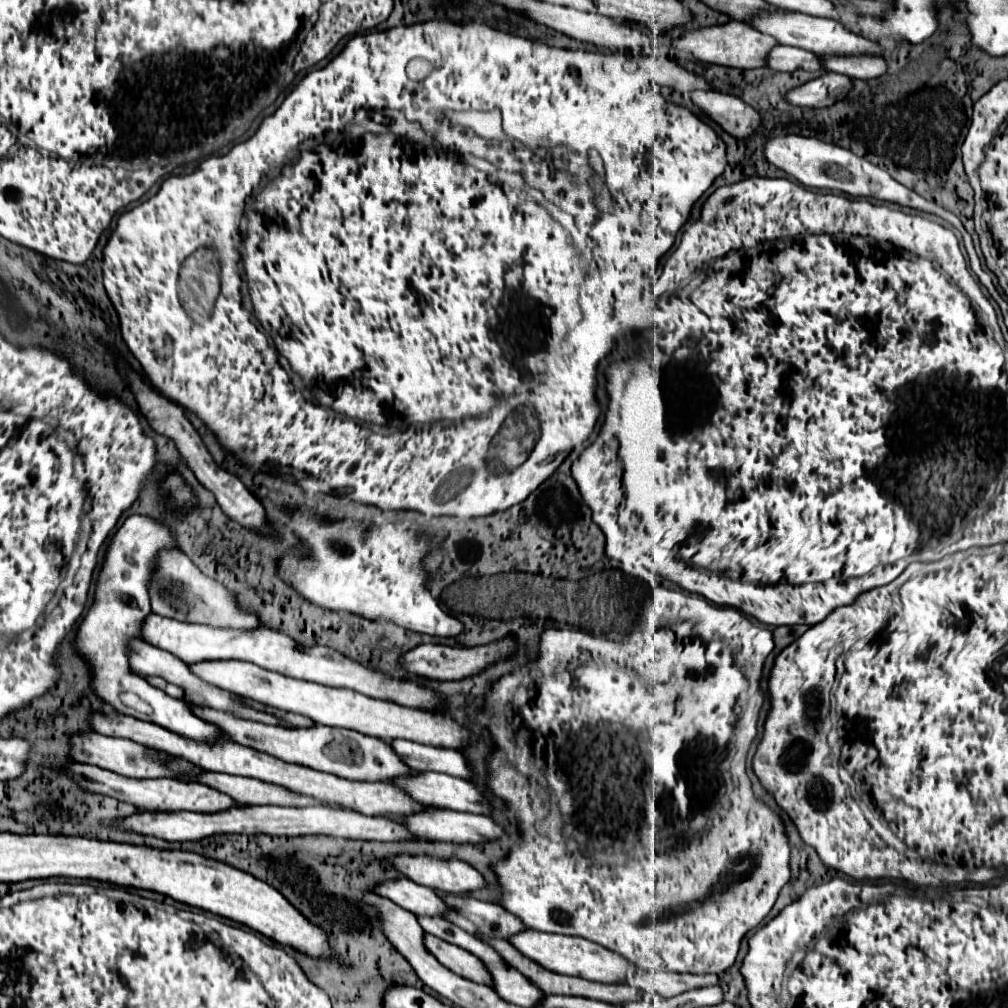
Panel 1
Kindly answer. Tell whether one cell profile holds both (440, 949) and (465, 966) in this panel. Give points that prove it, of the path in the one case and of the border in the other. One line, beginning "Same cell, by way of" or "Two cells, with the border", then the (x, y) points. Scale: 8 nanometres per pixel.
Same cell, by way of (452, 953)

